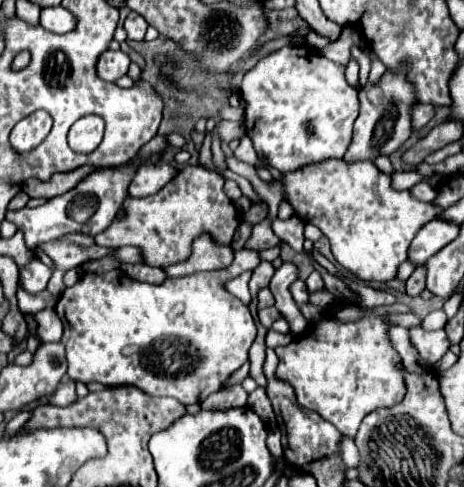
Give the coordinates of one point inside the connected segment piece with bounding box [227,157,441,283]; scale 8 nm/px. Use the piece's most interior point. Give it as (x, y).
(369, 226)

